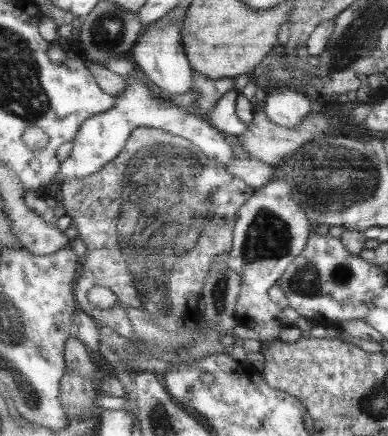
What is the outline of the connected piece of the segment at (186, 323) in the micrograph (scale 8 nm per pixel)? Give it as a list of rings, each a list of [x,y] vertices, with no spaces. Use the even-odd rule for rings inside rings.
[[[140,127],[111,163],[84,180],[64,180],[61,191],[66,215],[87,248],[75,286],[80,310],[88,312],[104,332],[112,333],[117,340],[139,339],[132,325],[132,307],[148,314],[152,324],[158,324],[158,328],[170,334],[179,335],[184,330],[193,335],[198,328],[197,319],[203,314],[193,305],[203,296],[215,260],[232,251],[239,212],[253,198],[255,190],[223,164],[208,158],[192,141],[159,128]],[[95,286],[113,290],[119,303],[110,310],[96,308],[88,298],[88,292]]]

